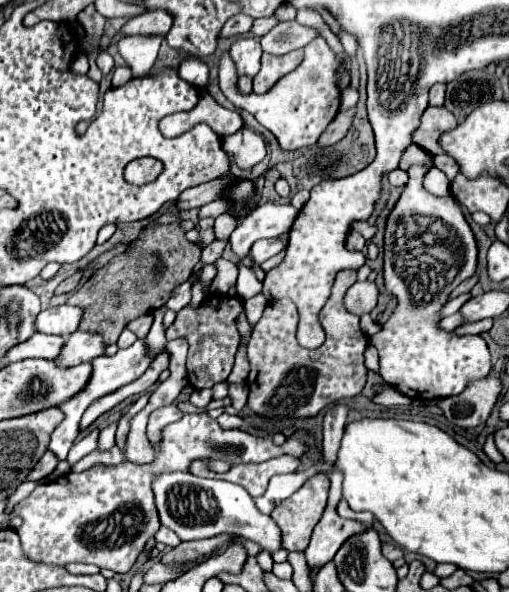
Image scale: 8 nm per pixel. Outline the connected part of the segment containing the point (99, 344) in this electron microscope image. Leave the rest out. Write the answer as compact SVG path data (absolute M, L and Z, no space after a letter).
M74 332L68 336L66 346L62 346L62 354L58 354L58 366L74 366L82 362L90 362L92 358L104 354L104 342L96 334Z

